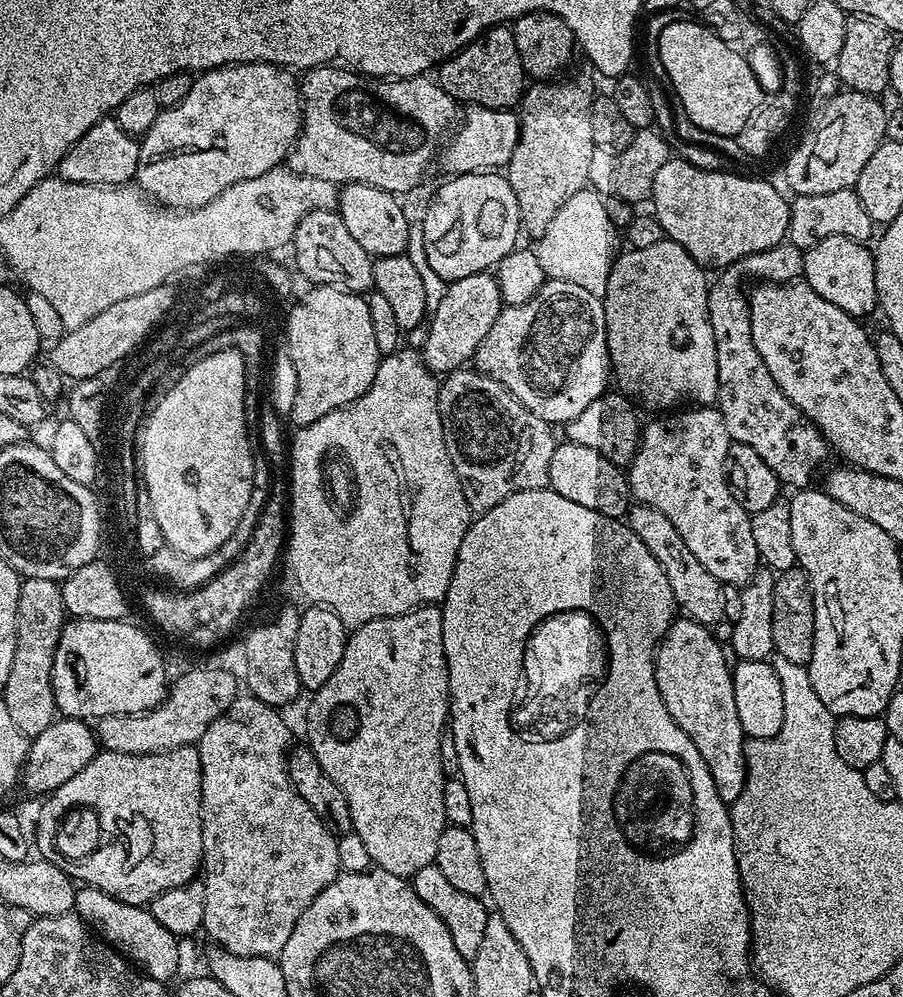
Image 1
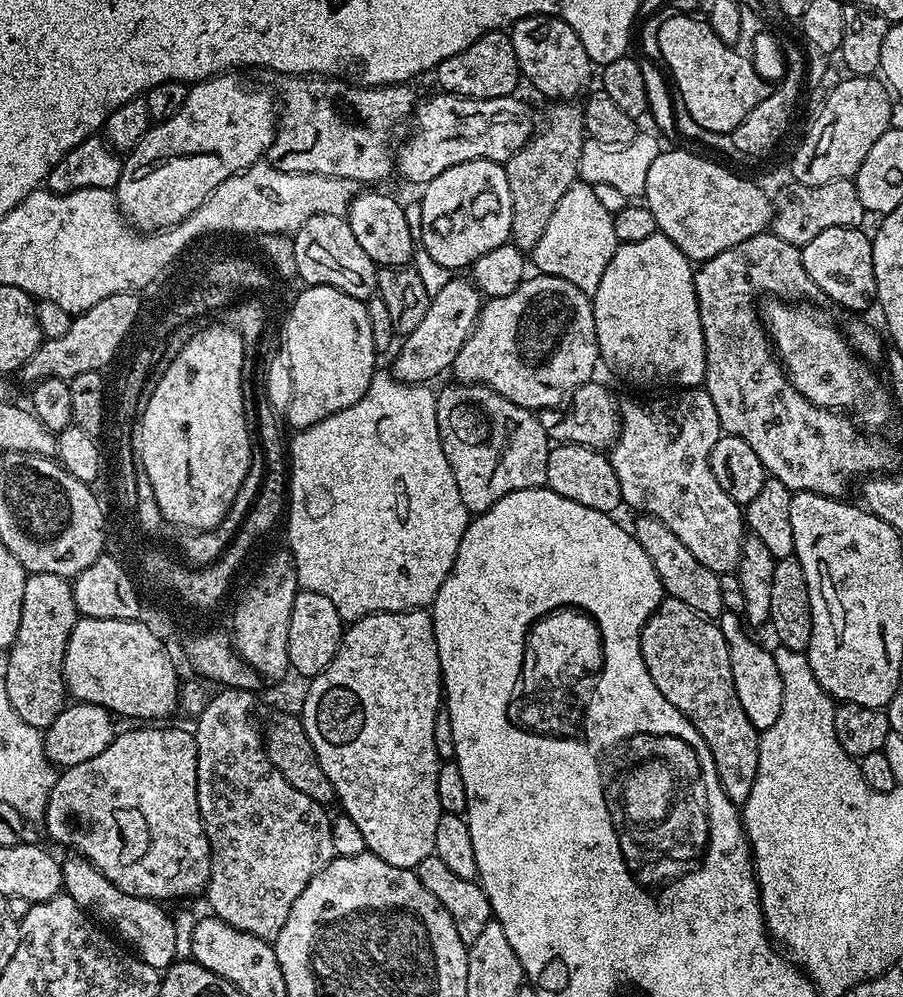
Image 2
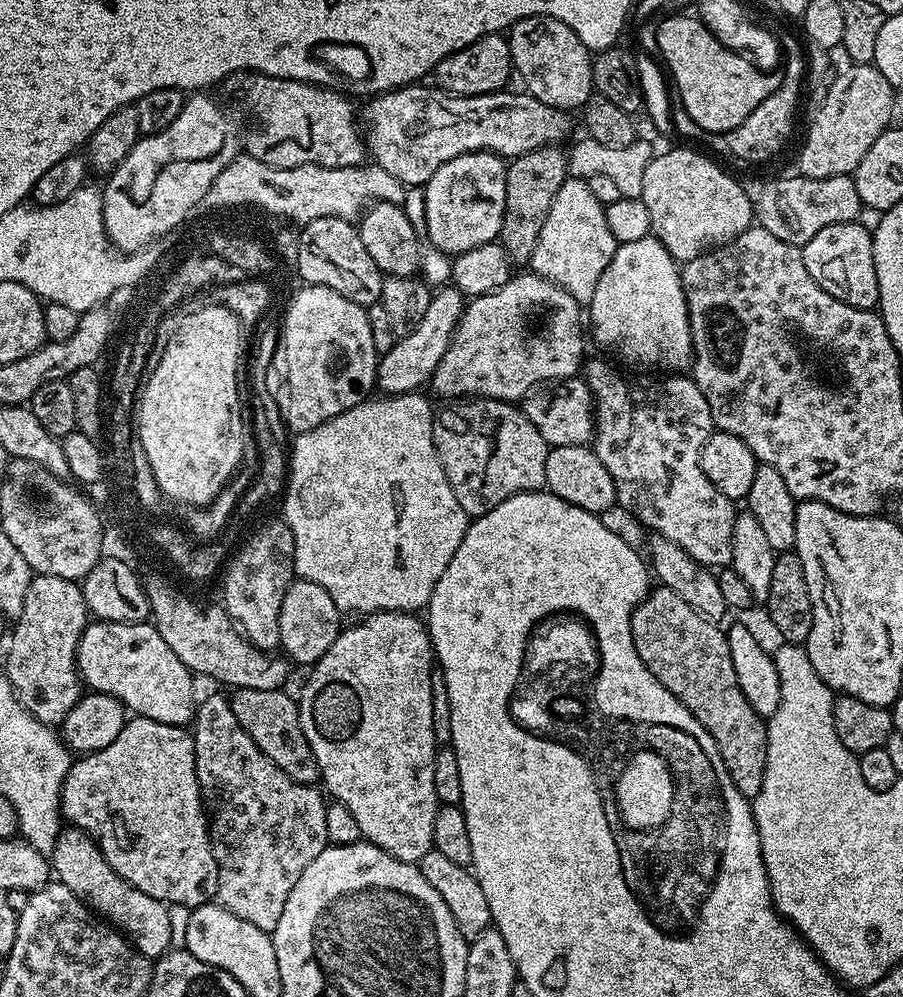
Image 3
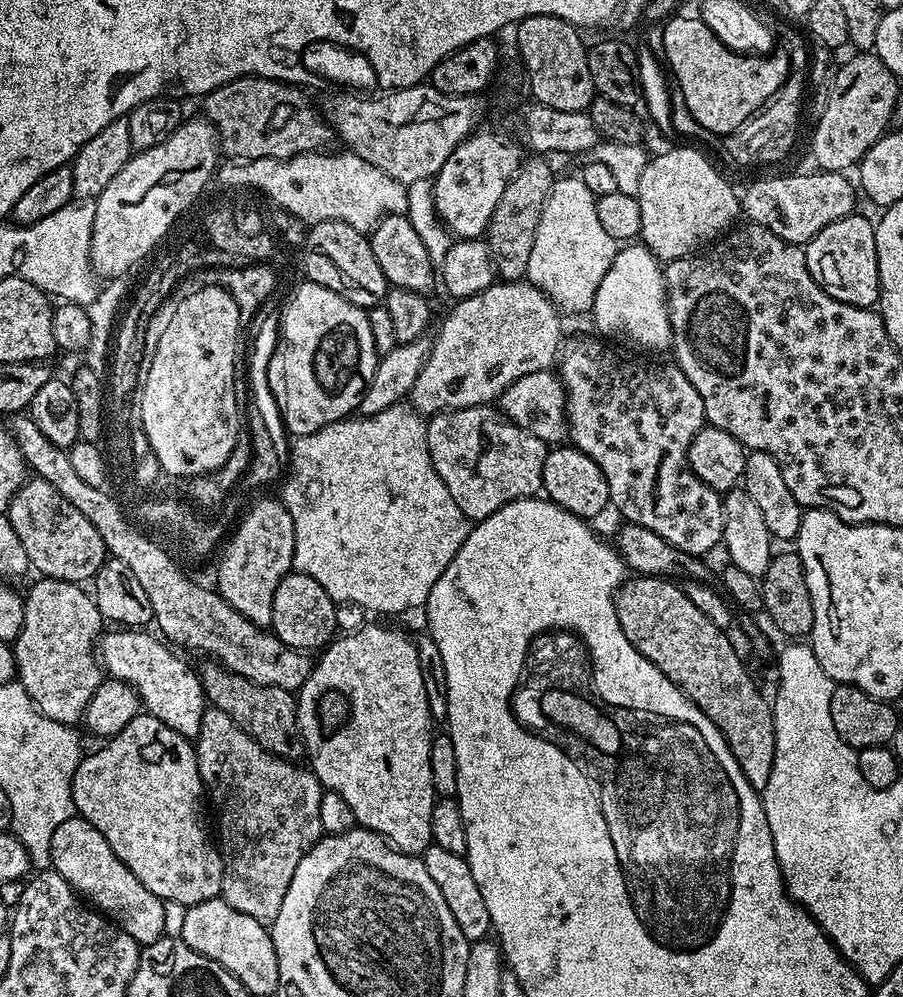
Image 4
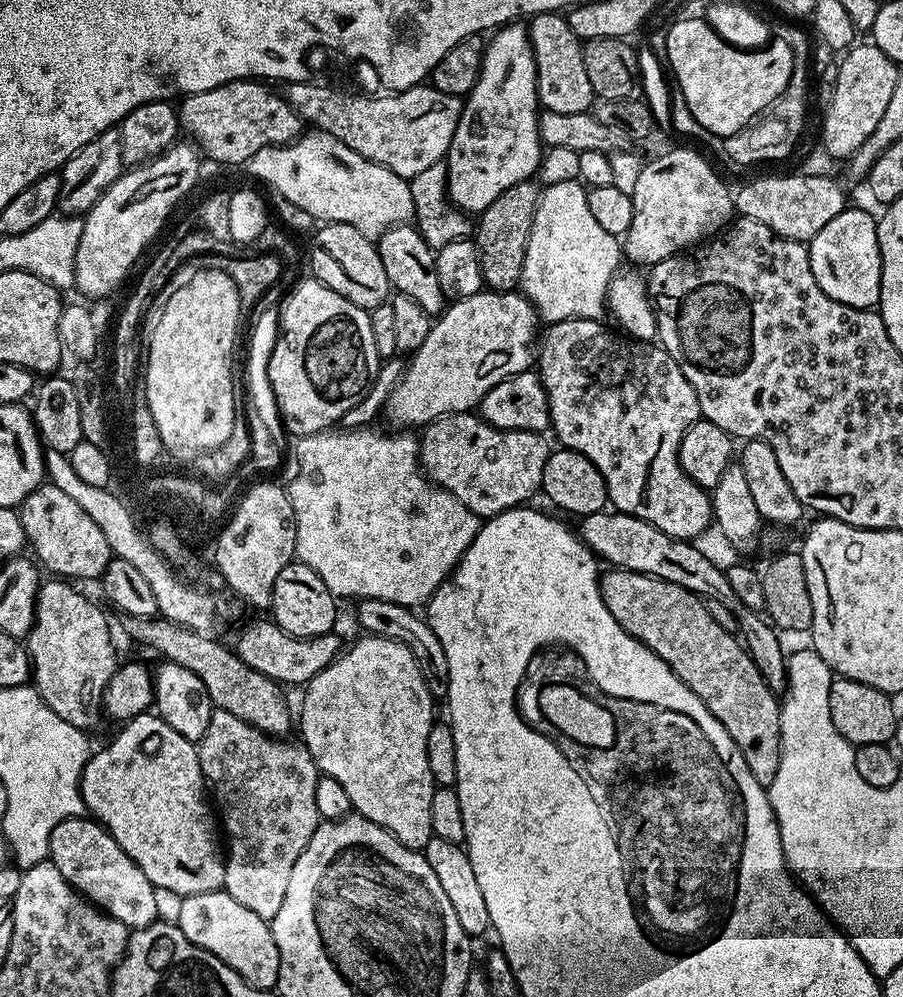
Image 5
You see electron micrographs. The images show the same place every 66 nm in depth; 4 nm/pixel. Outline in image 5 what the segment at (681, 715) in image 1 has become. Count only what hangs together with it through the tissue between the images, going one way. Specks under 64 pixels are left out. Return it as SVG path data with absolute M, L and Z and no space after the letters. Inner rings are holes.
M609 567L600 577L600 593L618 626L654 650L702 698L706 710L726 726L726 734L734 738L734 746L746 758L750 774L767 790L778 775L780 700L762 682L762 674L758 674L758 666L754 666L743 643L710 618L701 597L674 582Z

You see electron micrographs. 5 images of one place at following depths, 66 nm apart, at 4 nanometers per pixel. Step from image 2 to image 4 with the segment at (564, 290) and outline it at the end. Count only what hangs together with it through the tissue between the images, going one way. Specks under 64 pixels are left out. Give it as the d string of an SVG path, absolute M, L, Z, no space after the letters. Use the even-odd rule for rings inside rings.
M524 280L494 282L486 290L451 306L440 333L432 340L432 350L418 374L418 382L412 387L410 404L421 416L431 418L438 412L491 405L514 382L526 378L526 374L547 372L557 363L565 339L560 325L562 316L552 299L532 284Z

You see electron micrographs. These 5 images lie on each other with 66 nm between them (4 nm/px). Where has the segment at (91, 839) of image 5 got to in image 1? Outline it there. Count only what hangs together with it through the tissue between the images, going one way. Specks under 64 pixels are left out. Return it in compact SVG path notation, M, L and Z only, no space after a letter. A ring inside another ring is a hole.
M80 886L76 890L75 915L79 916L101 940L123 954L145 976L171 981L178 970L178 938L144 906L127 904L110 892L93 886Z

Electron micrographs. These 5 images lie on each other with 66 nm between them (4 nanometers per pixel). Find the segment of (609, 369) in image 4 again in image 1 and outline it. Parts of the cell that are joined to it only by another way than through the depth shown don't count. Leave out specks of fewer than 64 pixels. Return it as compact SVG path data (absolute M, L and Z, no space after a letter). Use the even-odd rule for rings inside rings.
M684 406L679 410L669 411L667 414L660 414L657 420L652 420L648 425L643 425L642 435L638 440L638 447L632 455L632 459L626 465L626 479L628 481L628 491L633 501L654 506L654 510L662 510L662 514L666 514L666 518L670 518L670 522L674 522L674 530L678 530L678 534L682 534L682 542L686 542L686 546L690 546L690 550L694 554L694 558L698 558L698 562L702 562L702 566L706 566L706 570L710 570L710 574L714 574L714 578L718 578L721 584L735 584L742 586L757 571L758 563L761 561L758 554L758 546L754 546L754 530L752 529L752 517L748 509L743 508L738 502L738 498L734 498L732 488L728 485L728 476L724 472L724 458L728 453L728 445L730 437L726 430L726 422L722 418L720 409L715 406Z

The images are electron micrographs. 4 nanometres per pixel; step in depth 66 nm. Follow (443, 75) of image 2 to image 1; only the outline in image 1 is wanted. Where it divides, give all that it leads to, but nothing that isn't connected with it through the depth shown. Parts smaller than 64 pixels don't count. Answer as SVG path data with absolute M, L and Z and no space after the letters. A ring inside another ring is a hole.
M497 26L486 28L475 40L459 48L457 52L448 57L439 65L438 83L440 87L446 89L451 94L452 99L463 102L468 106L479 106L481 108L503 108L511 109L519 101L526 87L526 73L522 66L522 58L518 54L518 46L512 37L511 27Z

